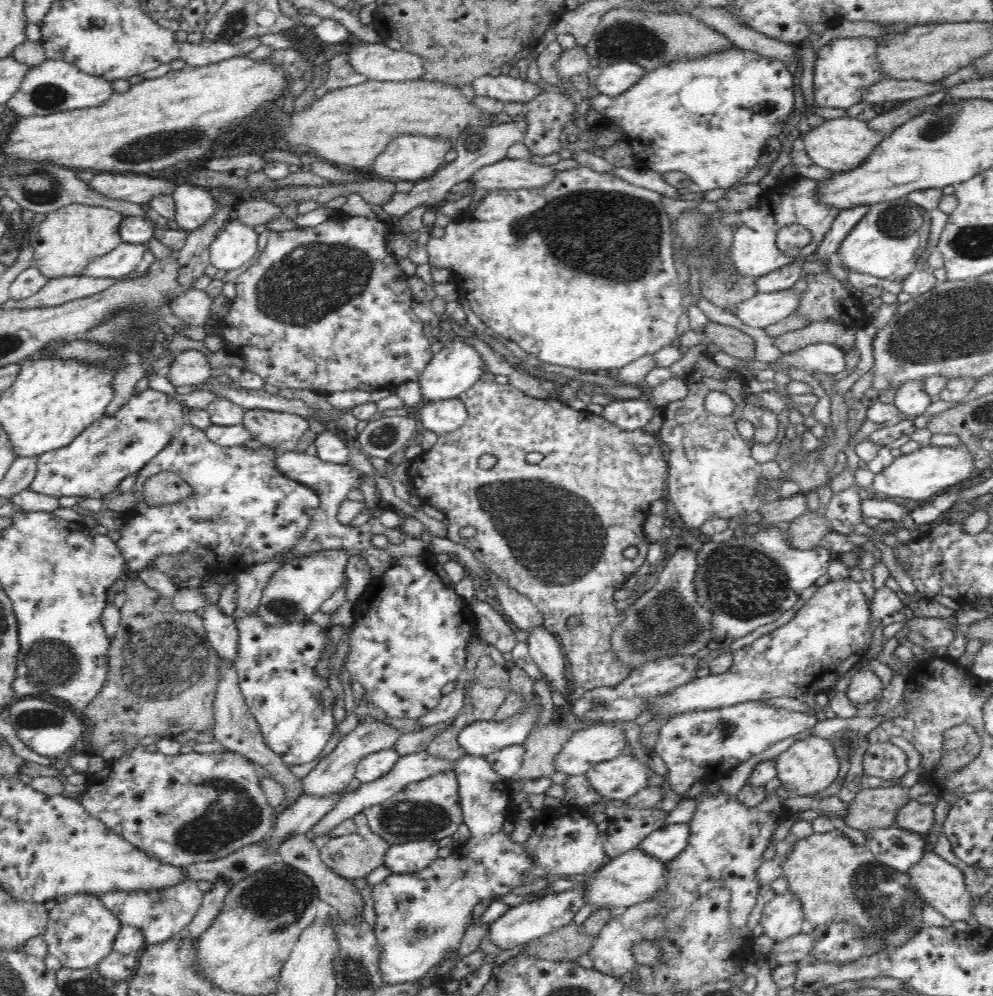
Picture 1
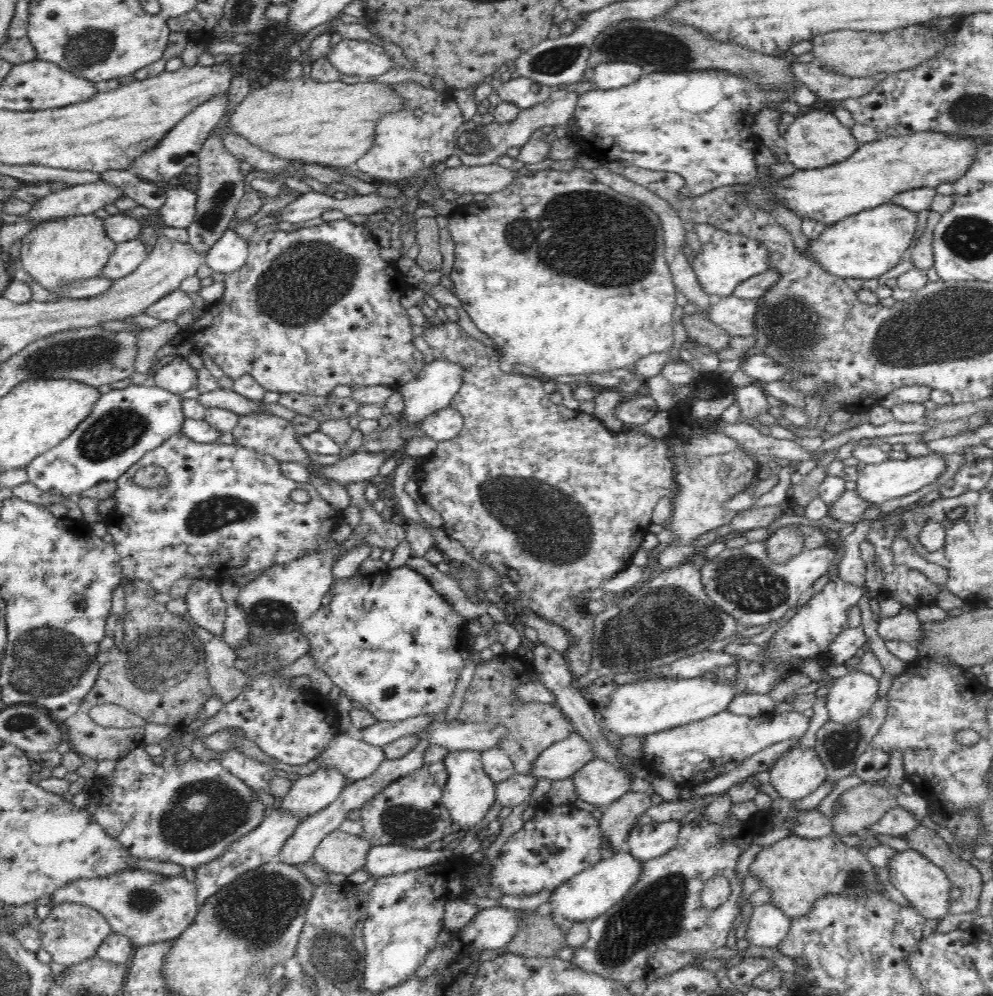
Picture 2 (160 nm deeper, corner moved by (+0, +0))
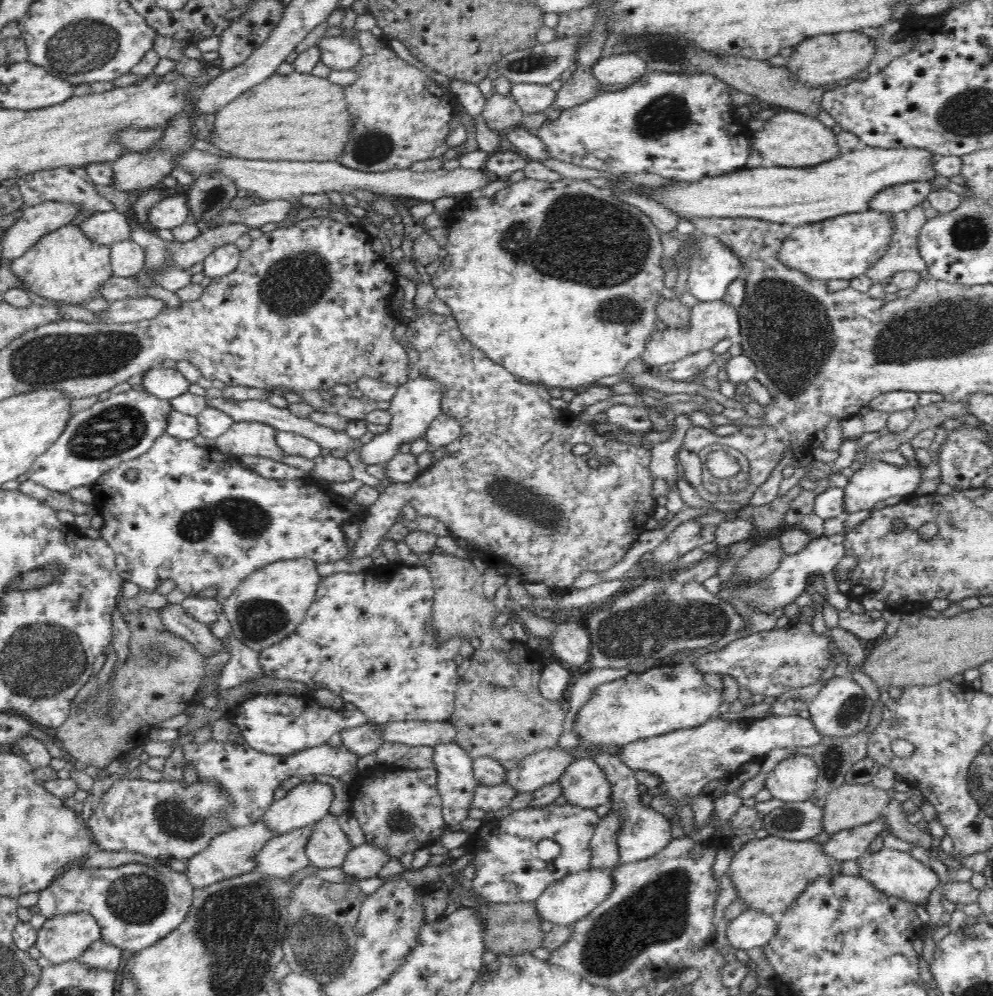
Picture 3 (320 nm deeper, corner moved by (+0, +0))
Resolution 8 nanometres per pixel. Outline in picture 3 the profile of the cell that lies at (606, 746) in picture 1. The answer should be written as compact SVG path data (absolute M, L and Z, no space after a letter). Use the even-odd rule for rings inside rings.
M548 748L526 756L514 768L508 768L503 782L516 788L516 793L534 793L546 784L556 782L575 758L568 749Z

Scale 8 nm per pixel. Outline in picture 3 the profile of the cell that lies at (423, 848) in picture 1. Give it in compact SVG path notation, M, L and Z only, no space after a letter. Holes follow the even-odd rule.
M366 842L352 847L345 856L341 869L353 880L372 878L382 870L390 856L385 850Z

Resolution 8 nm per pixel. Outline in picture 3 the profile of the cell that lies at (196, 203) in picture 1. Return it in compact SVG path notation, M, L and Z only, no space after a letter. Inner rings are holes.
M185 190L172 191L172 195L157 202L148 213L148 222L155 228L176 228L186 222L190 212Z

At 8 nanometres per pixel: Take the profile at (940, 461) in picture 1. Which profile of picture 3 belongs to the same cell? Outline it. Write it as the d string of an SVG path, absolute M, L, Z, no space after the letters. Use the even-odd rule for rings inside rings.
M868 459L852 476L844 489L844 509L852 514L863 510L874 510L884 503L904 499L914 493L920 484L920 475L924 466L896 466L881 460ZM921 468L921 469L920 469Z

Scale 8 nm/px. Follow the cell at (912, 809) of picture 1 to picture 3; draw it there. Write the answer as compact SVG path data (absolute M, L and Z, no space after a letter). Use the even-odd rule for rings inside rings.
M882 815L876 821L868 824L832 833L821 850L826 856L831 856L836 860L854 860L862 856L863 852L868 851L874 838L884 835L886 832L888 832L887 820Z

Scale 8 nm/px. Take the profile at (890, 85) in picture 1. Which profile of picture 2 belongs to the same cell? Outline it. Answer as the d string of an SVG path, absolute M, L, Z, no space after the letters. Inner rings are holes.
M784 55L788 62L791 62L791 72L796 80L804 83L818 100L825 104L828 101L842 101L846 98L860 98L866 96L878 82L871 77L848 77L838 75L826 69L822 69L819 64L794 62L793 56Z

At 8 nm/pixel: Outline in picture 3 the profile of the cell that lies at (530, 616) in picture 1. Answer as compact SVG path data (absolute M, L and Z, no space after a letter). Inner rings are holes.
M564 622L550 636L556 659L567 667L586 669L591 658L591 643L586 624Z

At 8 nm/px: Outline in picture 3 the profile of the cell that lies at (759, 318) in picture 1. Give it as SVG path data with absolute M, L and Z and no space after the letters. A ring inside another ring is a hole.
M723 299L710 302L699 302L690 309L690 321L685 327L666 327L652 331L645 344L641 358L647 369L656 371L659 366L678 362L686 356L693 355L701 350L714 348L720 340L729 338L732 342L741 341L739 308L726 304Z

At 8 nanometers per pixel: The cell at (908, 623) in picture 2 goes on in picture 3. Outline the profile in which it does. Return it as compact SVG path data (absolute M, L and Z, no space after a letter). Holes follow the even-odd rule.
M849 608L839 611L839 627L855 634L864 643L884 634L886 621L882 617L872 619L867 613L856 613Z

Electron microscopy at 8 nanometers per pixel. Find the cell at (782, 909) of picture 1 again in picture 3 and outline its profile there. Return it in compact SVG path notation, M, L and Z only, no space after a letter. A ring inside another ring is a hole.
M748 909L740 916L729 919L726 938L735 950L763 947L775 936L777 923L778 917Z

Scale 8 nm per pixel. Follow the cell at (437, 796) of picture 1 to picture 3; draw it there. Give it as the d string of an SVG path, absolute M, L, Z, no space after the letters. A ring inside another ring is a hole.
M382 765L360 774L353 785L349 813L360 823L365 842L398 859L406 852L428 846L449 830L443 819L437 776L435 767L404 769Z

